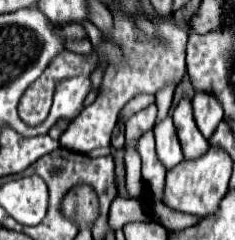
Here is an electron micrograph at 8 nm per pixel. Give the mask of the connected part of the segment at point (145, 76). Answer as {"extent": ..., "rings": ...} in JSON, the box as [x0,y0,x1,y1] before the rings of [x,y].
{"extent":[19,16,187,154],"rings":[[[115,16],[113,30],[102,31],[103,44],[94,48],[93,53],[83,55],[63,52],[57,58],[53,58],[53,62],[47,66],[47,70],[25,90],[25,94],[19,102],[19,116],[23,118],[23,122],[27,122],[29,126],[37,126],[45,120],[45,116],[49,114],[49,106],[51,106],[51,100],[47,100],[47,94],[45,94],[45,90],[49,90],[47,80],[59,80],[61,68],[67,68],[67,78],[73,78],[73,76],[79,76],[79,74],[89,74],[99,66],[103,54],[107,54],[109,56],[109,66],[107,66],[107,72],[105,72],[103,82],[101,82],[102,92],[91,106],[87,106],[69,124],[69,128],[61,136],[61,146],[69,148],[73,152],[81,152],[81,154],[87,154],[87,152],[91,152],[95,148],[101,148],[101,146],[109,146],[111,130],[117,124],[121,108],[133,98],[131,94],[143,94],[143,92],[145,94],[155,94],[167,82],[181,82],[181,78],[185,74],[187,32],[183,28],[179,28],[173,20],[151,18],[151,22],[157,26],[157,30],[161,30],[161,36],[165,38],[165,44],[161,44],[159,40],[149,40],[143,32],[139,32],[135,28],[131,18]]]}

